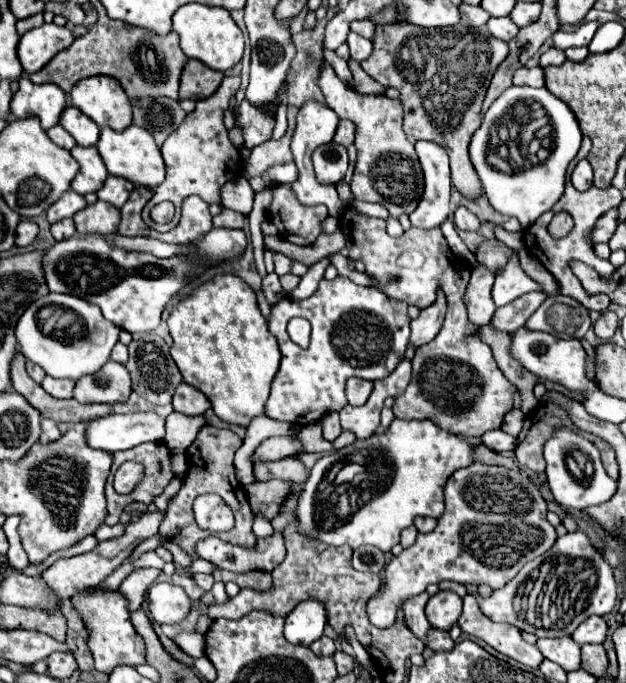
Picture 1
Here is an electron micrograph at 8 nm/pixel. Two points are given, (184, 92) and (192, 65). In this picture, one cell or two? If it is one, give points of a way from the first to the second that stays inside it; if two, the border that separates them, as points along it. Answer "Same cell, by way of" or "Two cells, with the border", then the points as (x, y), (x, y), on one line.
Same cell, by way of (190, 79)

